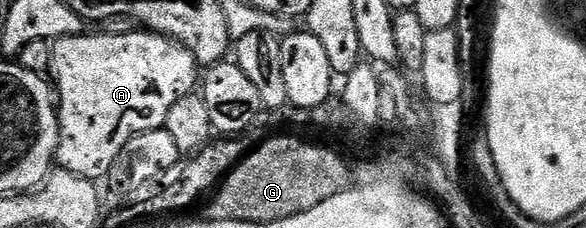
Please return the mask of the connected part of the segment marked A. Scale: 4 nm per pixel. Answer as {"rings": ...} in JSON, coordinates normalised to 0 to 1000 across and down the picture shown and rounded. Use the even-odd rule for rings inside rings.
{"rings":[[[249,127],[229,132],[218,154],[143,145],[92,175],[85,325],[94,329],[90,364],[97,386],[101,496],[101,649],[94,706],[106,746],[131,759],[131,776],[174,789],[186,759],[193,706],[200,706],[200,671],[213,654],[225,601],[273,570],[300,443],[334,395],[333,254],[307,189]]]}

